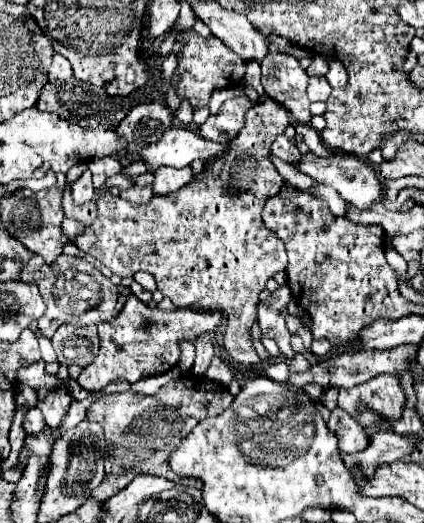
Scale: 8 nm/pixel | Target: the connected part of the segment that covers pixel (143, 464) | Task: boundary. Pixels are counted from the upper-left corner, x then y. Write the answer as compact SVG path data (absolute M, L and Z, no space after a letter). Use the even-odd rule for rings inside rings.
M187 375L177 381L169 381L159 393L151 397L133 391L111 393L101 397L87 411L87 417L101 423L107 439L105 479L95 491L91 491L91 499L107 501L111 495L127 487L127 483L137 475L155 475L173 479L173 471L167 467L167 455L171 453L171 447L175 447L175 443L179 443L179 439L187 435L187 431L191 431L191 427L199 419L223 413L231 405L231 401L233 397L221 383L197 375ZM147 409L155 411L147 413Z

